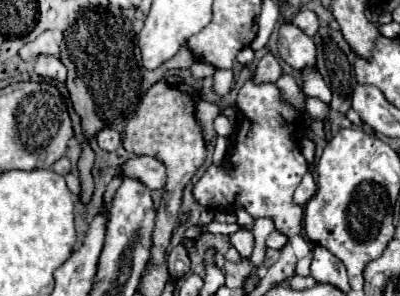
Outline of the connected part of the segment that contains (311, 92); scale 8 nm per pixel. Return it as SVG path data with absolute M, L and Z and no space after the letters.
M311 66L303 68L301 70L301 80L303 80L301 90L303 90L305 96L315 96L315 98L319 98L323 102L331 102L331 90L325 84L323 76L315 68L311 68Z

